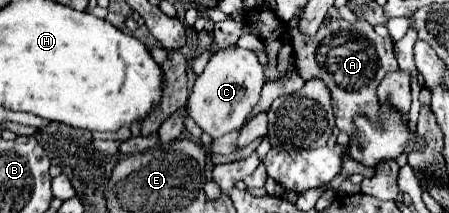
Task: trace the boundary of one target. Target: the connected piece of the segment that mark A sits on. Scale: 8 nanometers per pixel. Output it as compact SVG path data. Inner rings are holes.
M331 16L329 22L321 24L321 30L315 34L315 38L309 38L309 42L305 42L305 36L299 34L297 28L291 28L289 34L297 54L301 78L305 82L309 78L321 78L329 86L335 110L335 124L339 130L353 134L353 116L357 114L365 114L373 120L377 118L377 86L387 72L399 68L393 56L391 40L377 36L363 16L357 16L357 22L347 22L343 18Z

